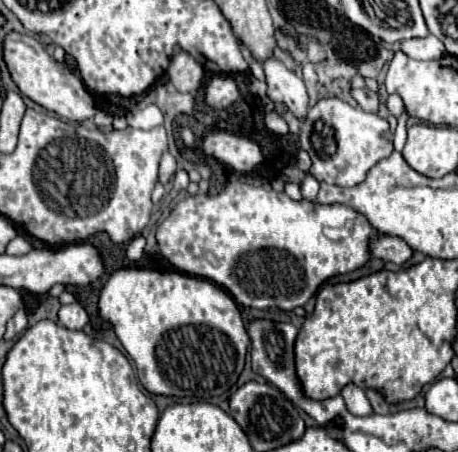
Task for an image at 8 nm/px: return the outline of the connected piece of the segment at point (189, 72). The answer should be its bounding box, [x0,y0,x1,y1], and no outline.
[167,51,205,95]

